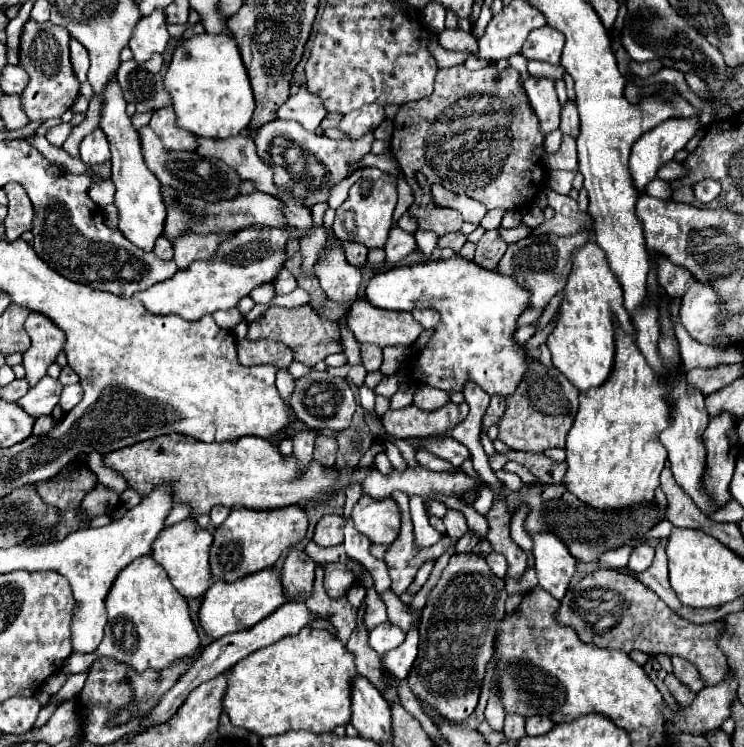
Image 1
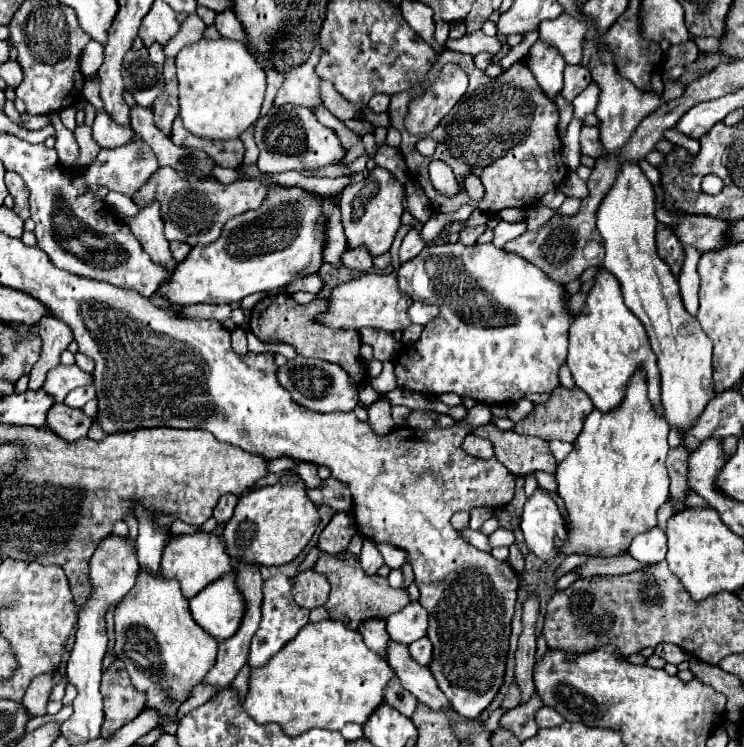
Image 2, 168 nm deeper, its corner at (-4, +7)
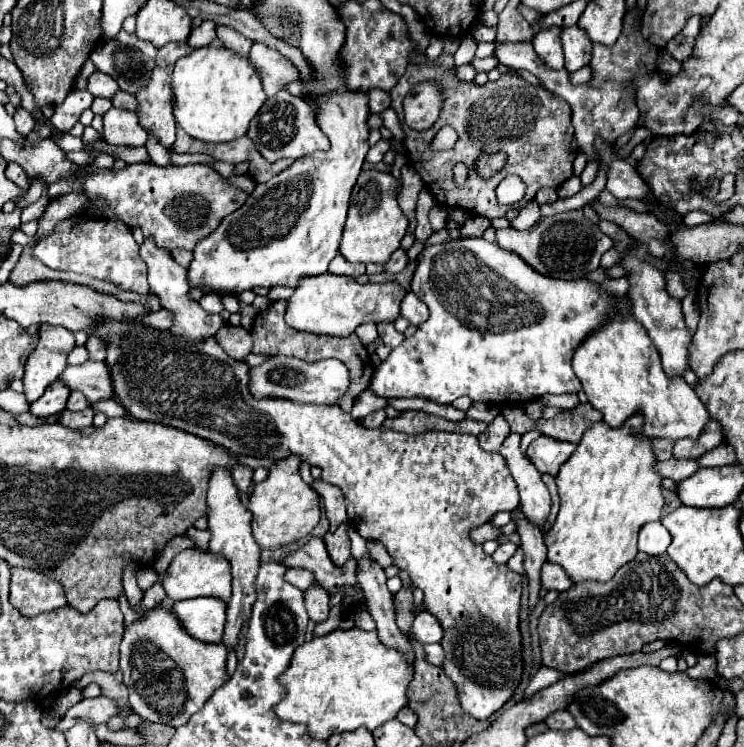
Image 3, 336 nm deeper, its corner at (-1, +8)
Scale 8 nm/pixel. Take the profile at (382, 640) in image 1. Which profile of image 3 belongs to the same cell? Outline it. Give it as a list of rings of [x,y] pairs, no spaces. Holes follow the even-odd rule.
[[[423,611],[423,613],[419,613],[415,617],[411,633],[421,643],[439,643],[443,639],[445,631],[443,631],[443,627],[441,627],[437,617],[433,617],[429,611]]]

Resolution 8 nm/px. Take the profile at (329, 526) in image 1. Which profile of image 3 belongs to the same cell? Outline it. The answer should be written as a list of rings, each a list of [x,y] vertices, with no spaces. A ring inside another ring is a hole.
[[[341,525],[335,533],[327,533],[323,539],[325,539],[325,545],[327,545],[327,551],[331,555],[331,561],[341,567],[345,561],[351,559],[351,541],[349,541],[349,535],[347,535],[347,525]]]

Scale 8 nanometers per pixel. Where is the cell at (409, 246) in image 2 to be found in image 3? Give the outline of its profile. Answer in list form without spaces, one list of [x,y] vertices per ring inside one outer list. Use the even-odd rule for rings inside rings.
[[[397,249],[397,251],[391,255],[391,259],[385,263],[385,271],[387,271],[387,273],[401,273],[401,271],[405,269],[405,265],[407,265],[407,251]]]

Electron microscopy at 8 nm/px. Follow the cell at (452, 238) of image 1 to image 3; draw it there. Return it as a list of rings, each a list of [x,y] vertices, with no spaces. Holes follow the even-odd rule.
[[[471,215],[461,227],[461,237],[481,237],[487,227],[491,227],[491,219],[481,215]]]

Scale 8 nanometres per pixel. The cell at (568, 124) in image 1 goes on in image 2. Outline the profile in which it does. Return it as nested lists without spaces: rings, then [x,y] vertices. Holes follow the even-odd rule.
[[[582,128],[580,130],[580,150],[582,150],[582,154],[598,158],[596,150],[600,150],[600,140],[598,140],[596,128]]]

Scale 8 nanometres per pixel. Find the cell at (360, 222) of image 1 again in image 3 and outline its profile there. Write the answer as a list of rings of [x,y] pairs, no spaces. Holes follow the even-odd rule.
[[[377,169],[361,171],[347,213],[343,239],[339,253],[351,263],[387,263],[391,253],[399,249],[399,243],[407,231],[407,219],[397,205],[397,187],[401,183],[391,175]]]

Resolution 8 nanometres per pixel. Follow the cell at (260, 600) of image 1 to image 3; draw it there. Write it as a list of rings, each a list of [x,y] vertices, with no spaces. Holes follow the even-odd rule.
[[[213,597],[177,601],[171,611],[191,637],[205,643],[221,643],[225,627],[225,605],[221,605],[221,601],[213,601]]]

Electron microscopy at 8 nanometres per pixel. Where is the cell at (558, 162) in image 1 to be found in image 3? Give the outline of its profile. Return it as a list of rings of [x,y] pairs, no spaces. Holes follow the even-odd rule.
[[[587,161],[583,172],[580,175],[584,187],[590,185],[596,178],[600,163],[598,161]]]

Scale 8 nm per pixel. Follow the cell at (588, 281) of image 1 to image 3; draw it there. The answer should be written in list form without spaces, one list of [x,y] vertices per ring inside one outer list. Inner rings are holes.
[[[613,315],[597,333],[587,337],[577,347],[577,351],[573,355],[573,369],[583,383],[583,391],[587,393],[589,403],[605,415],[605,423],[609,427],[617,429],[617,427],[625,425],[629,417],[641,413],[643,415],[643,435],[645,437],[651,437],[651,439],[665,437],[669,441],[677,441],[677,439],[683,439],[683,437],[697,439],[711,419],[709,411],[705,409],[705,405],[701,403],[697,393],[685,383],[685,379],[683,377],[669,377],[663,371],[657,347],[649,339],[645,327],[639,321],[635,321],[633,317]]]

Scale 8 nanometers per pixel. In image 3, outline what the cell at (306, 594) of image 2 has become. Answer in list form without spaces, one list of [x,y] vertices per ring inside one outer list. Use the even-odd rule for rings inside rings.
[[[315,585],[309,591],[305,591],[305,605],[309,609],[309,617],[315,623],[323,623],[329,615],[329,595],[323,587]]]

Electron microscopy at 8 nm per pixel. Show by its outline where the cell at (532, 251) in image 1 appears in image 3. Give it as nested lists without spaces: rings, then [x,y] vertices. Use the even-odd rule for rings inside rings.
[[[557,213],[551,217],[541,217],[533,229],[517,231],[513,227],[497,231],[497,245],[511,253],[517,253],[535,271],[557,277],[557,279],[581,279],[599,267],[601,255],[613,247],[611,237],[601,233],[599,227],[583,227],[583,215],[569,213],[569,227],[565,227],[567,217]]]

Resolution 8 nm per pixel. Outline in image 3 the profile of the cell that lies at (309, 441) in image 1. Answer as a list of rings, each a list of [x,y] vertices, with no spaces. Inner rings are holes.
[[[315,481],[313,489],[323,497],[325,513],[327,513],[327,519],[331,521],[329,531],[335,531],[341,523],[349,523],[349,517],[347,517],[347,511],[345,511],[345,497],[343,497],[339,487],[329,485],[325,481]]]

